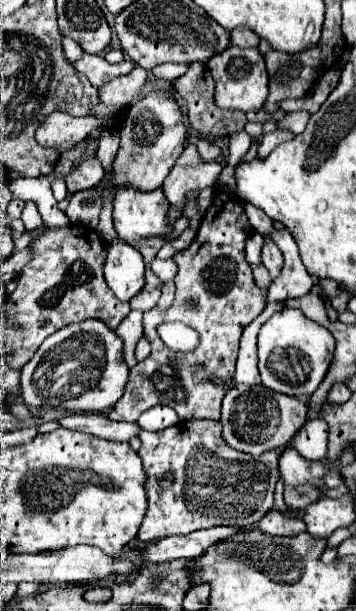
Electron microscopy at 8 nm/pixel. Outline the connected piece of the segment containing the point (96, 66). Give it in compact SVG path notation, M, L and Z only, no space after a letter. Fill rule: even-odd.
M87 53L81 57L81 61L77 61L73 65L79 73L87 75L87 79L93 83L93 87L101 87L119 75L127 75L135 67L133 61L123 61L123 63L111 65L101 55L87 55Z

